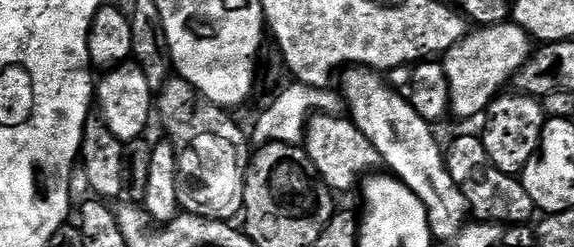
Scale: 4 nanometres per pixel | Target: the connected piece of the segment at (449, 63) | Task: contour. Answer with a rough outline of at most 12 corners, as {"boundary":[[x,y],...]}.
{"boundary":[[482,25],[444,54],[449,109],[484,114],[535,45]]}

